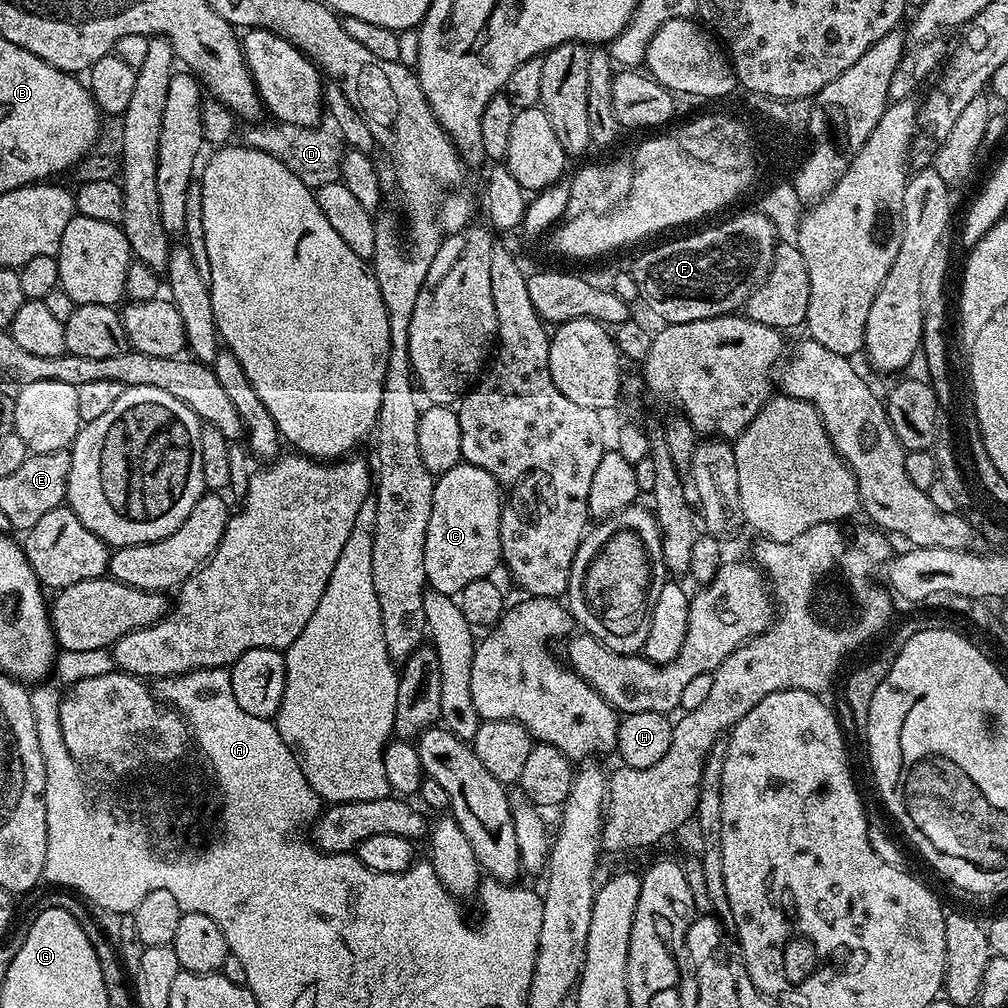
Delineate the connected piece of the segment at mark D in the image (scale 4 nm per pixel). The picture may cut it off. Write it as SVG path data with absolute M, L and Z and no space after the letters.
M284 121L271 122L272 124L255 125L247 132L244 138L245 145L250 148L260 149L264 153L278 158L310 189L321 188L340 180L342 160L346 146L339 135L333 130L326 130L324 126L314 127L294 126L293 123Z

